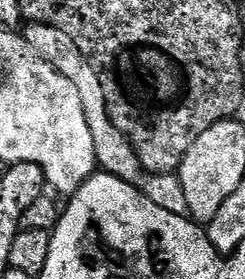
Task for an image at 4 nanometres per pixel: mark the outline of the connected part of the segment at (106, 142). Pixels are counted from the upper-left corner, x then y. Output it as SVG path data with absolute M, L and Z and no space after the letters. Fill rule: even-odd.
M28 23L22 34L38 53L55 71L62 73L70 81L74 81L74 89L78 89L78 97L82 97L82 113L86 113L86 125L90 125L90 137L94 137L94 153L101 172L118 177L130 185L134 185L143 195L150 197L154 205L166 209L175 215L188 215L185 190L179 174L153 175L138 161L136 150L128 144L128 138L114 125L106 105L106 93L100 80L96 66L78 49L78 45L62 29L54 29L45 23Z

